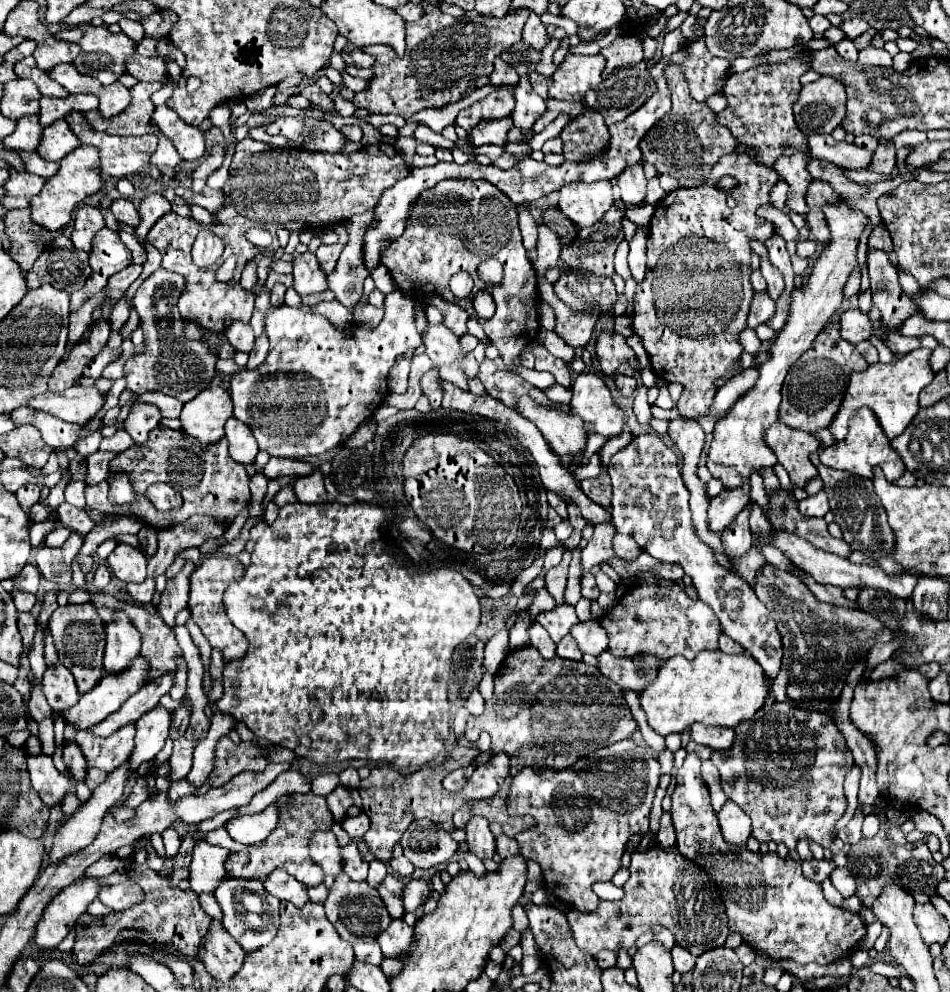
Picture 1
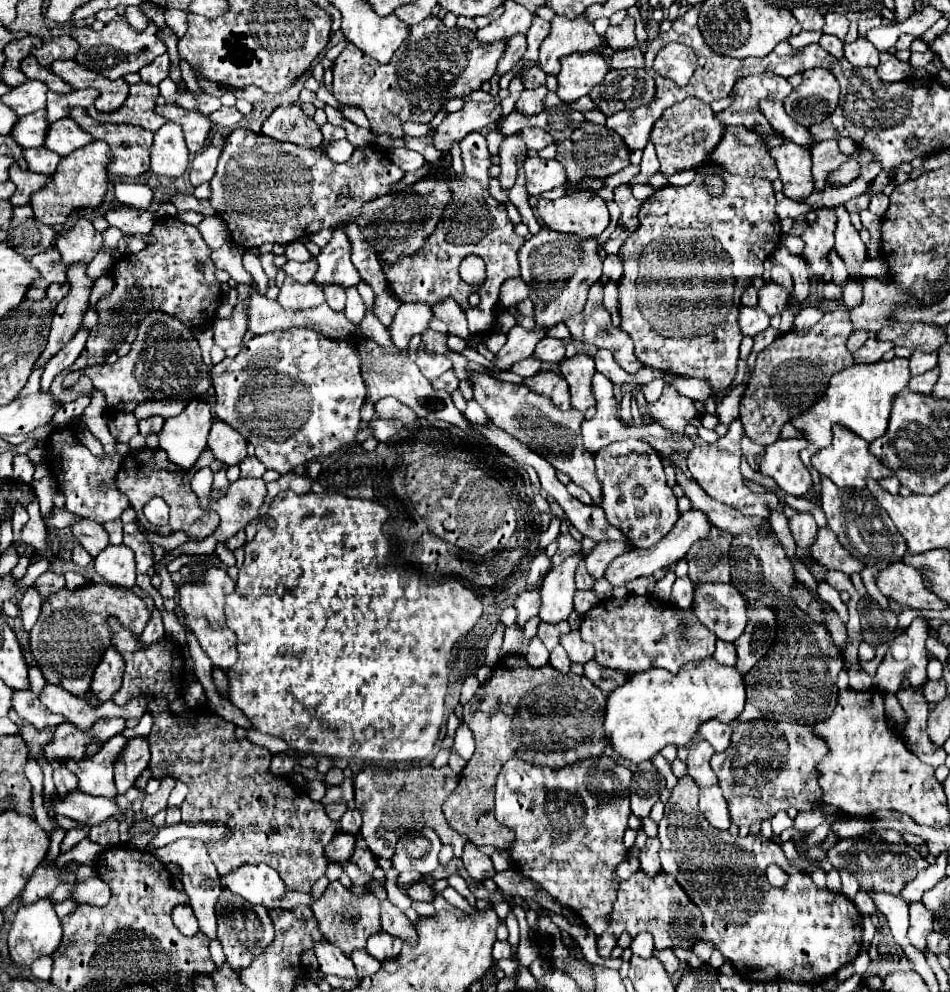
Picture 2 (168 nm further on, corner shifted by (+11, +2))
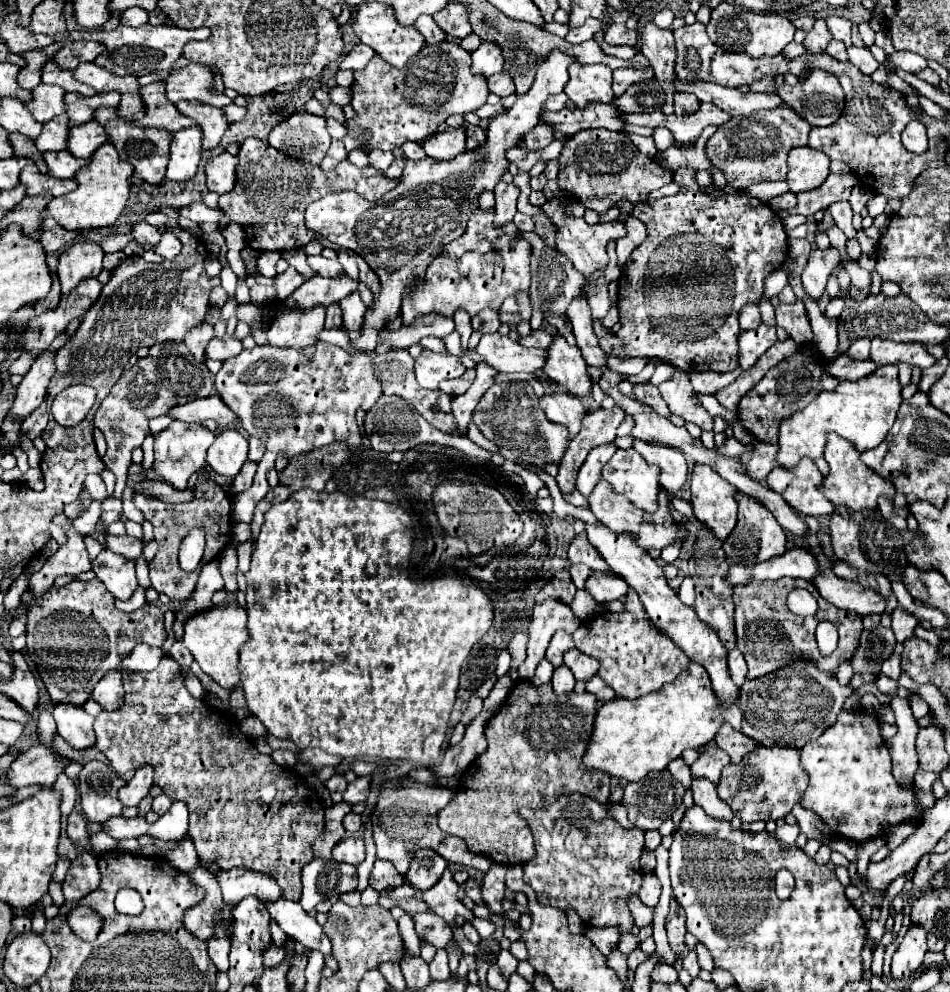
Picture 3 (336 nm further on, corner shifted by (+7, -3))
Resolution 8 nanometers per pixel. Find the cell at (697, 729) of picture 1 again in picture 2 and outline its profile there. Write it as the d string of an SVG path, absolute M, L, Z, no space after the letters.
M717 721L703 723L699 727L699 733L705 741L709 741L713 745L715 751L725 751L731 743L731 725L727 725L727 723L717 723Z

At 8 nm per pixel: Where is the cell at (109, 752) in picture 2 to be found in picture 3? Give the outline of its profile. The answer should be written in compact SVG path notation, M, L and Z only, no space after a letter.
M93 760L83 766L79 774L79 794L81 794L81 812L91 822L105 822L111 816L119 816L123 804L117 796L119 788L125 784L121 776L105 762Z

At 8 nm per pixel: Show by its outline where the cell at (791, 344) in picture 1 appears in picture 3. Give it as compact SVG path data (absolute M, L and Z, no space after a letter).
M695 464L691 472L691 502L699 522L707 524L719 540L725 540L737 520L737 488L709 466Z

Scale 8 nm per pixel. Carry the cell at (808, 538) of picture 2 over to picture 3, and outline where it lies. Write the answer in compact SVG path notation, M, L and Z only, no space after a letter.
M791 548L785 556L777 556L769 560L769 564L757 564L755 568L743 568L743 566L731 566L729 568L729 582L731 584L745 584L747 578L755 580L777 580L781 576L791 578L803 578L807 582L813 582L813 576L817 576L817 560L807 548Z

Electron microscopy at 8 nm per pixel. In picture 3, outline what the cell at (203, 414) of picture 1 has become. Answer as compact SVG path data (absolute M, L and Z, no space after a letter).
M177 420L171 422L165 430L155 434L155 470L177 490L185 490L189 476L205 466L205 456L213 440L215 434L203 424L185 424Z

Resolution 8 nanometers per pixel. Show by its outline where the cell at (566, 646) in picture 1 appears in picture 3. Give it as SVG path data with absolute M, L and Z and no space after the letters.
M561 664L561 668L555 668L551 684L553 684L555 694L563 694L563 692L571 692L571 690L573 690L575 678L573 678L573 674L569 672L569 668L565 668L565 664Z

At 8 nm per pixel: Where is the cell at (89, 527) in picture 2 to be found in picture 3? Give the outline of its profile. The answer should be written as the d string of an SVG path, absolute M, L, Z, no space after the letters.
M107 534L105 536L105 544L103 544L107 550L113 550L129 560L137 560L143 552L143 544L141 540L135 540L131 536L111 536Z

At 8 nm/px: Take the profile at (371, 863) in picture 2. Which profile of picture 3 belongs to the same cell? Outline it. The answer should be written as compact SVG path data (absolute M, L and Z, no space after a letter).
M377 858L373 864L373 872L369 876L369 886L375 888L377 892L383 892L387 886L399 886L399 884L403 884L403 876L397 874L393 864L389 864L389 860Z

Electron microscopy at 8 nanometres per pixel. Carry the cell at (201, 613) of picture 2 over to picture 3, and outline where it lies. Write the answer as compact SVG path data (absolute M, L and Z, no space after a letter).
M229 600L223 606L213 608L199 614L193 614L185 622L183 644L191 650L193 658L201 666L205 674L209 674L217 684L231 690L239 684L239 646L247 640L247 612L239 606L237 600Z

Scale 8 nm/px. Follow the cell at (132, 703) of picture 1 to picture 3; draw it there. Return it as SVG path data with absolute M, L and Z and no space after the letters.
M37 744L17 756L17 760L11 764L7 772L7 778L15 788L23 788L29 784L51 786L69 764L69 758L53 752L43 744Z

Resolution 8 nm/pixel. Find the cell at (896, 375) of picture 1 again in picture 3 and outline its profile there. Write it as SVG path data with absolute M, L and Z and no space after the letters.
M879 366L873 374L851 382L841 380L831 392L821 392L807 408L789 416L779 428L779 456L777 462L785 468L793 468L803 456L819 458L823 456L825 440L829 432L837 432L841 438L853 442L857 450L869 450L881 444L897 418L901 404L901 384L897 378L897 366Z

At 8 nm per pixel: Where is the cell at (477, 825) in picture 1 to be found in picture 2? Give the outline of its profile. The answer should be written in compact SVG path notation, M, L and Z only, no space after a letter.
M469 845L465 847L465 853L463 853L463 865L467 869L467 873L473 881L485 881L485 879L493 879L495 877L495 867L491 863L491 858L485 853L481 853L477 849L477 845Z

